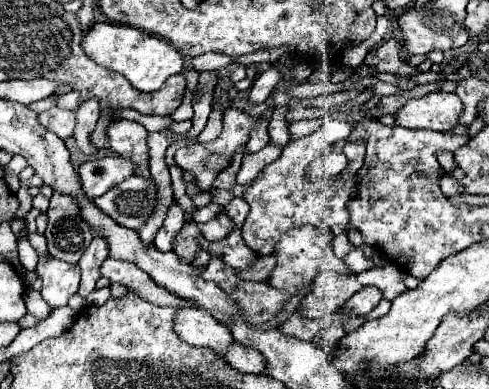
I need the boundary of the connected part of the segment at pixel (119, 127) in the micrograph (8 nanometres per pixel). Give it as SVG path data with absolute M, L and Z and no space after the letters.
M114 120L106 128L106 150L138 160L138 176L150 176L146 168L146 128L132 120Z

